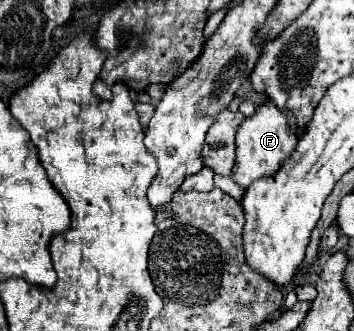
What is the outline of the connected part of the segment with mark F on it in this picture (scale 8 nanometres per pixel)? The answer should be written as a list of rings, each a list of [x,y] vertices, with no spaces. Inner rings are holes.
[[[266,100],[256,108],[252,116],[248,116],[238,132],[236,132],[236,164],[232,172],[232,180],[242,188],[248,188],[254,180],[262,178],[264,174],[274,174],[282,166],[284,160],[294,152],[298,144],[296,136],[296,120],[288,116],[288,112],[280,112],[272,100]]]

